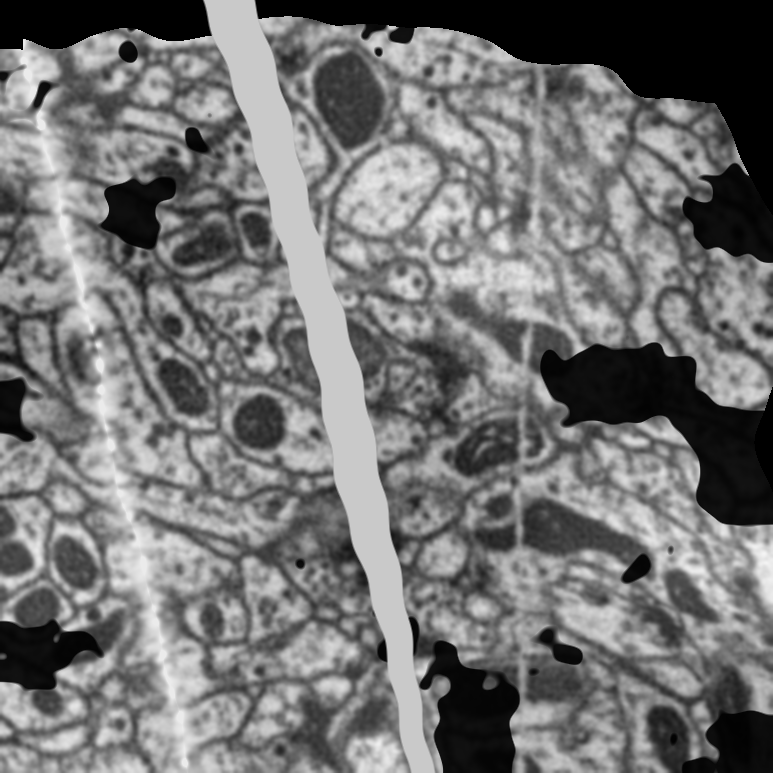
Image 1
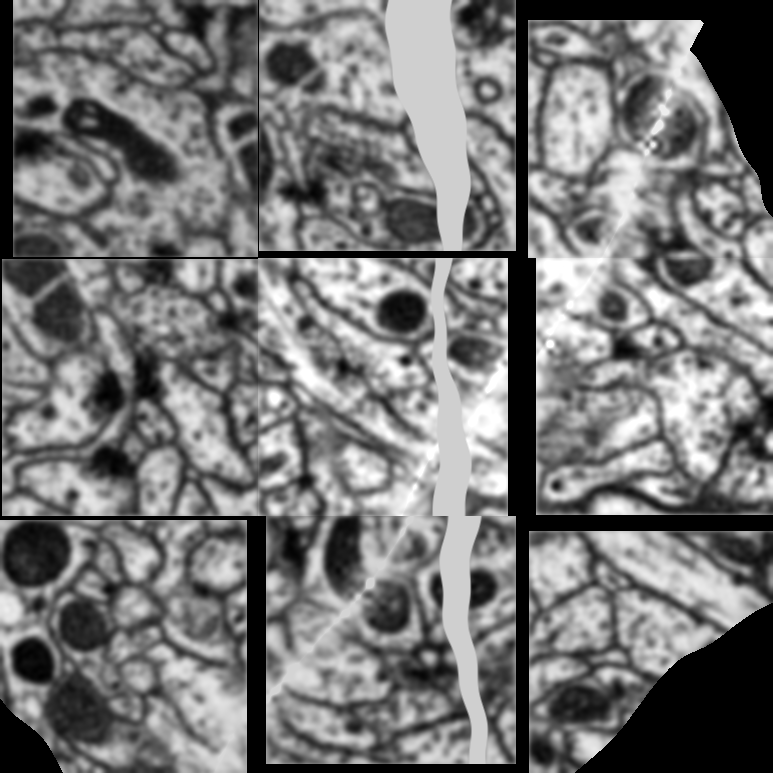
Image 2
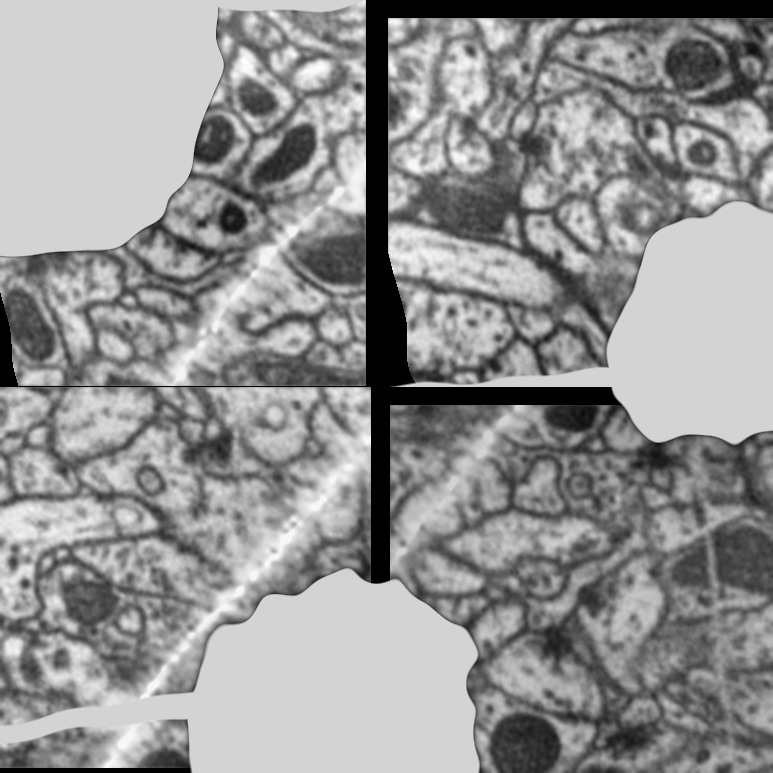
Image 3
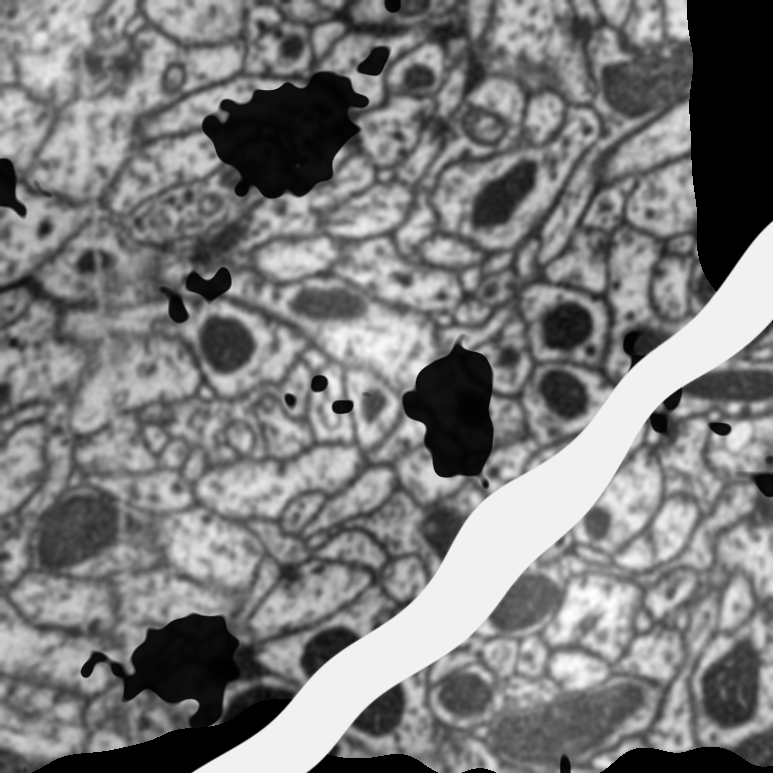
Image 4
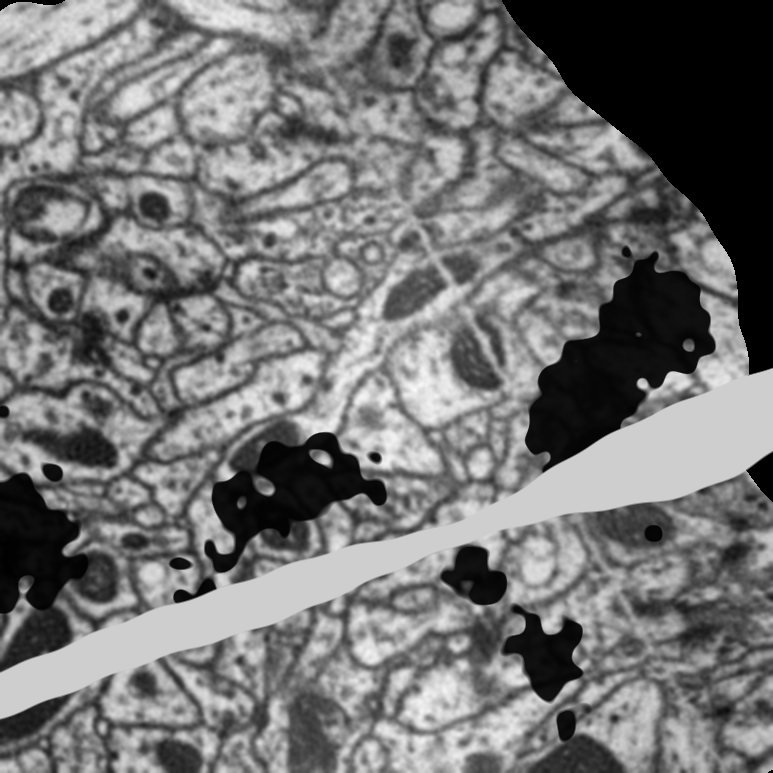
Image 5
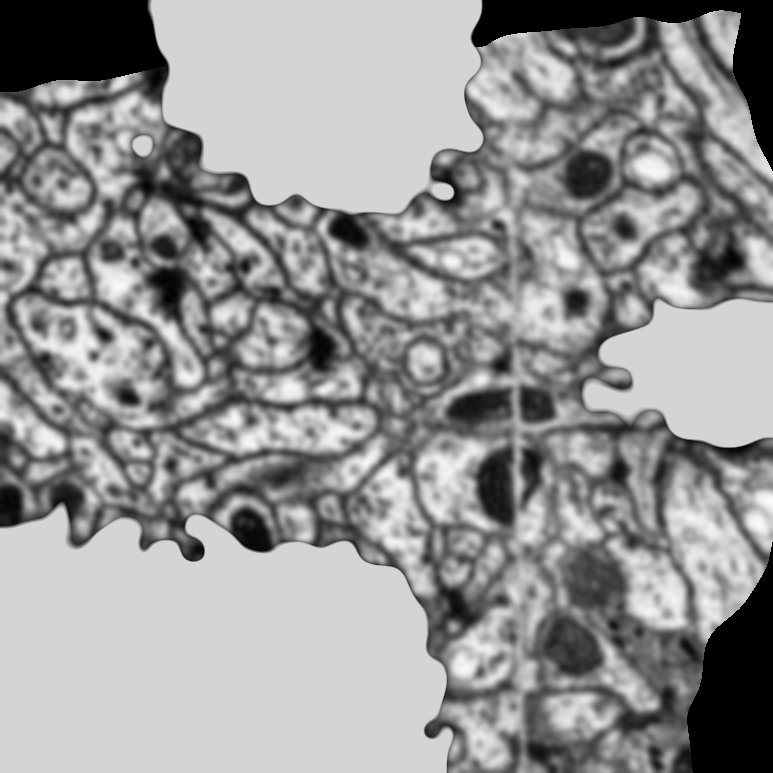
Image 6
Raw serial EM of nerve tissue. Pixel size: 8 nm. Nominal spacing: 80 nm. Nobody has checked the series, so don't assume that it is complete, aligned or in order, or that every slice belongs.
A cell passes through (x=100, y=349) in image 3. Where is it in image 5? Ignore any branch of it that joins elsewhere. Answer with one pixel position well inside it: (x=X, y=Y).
(x=79, y=755)

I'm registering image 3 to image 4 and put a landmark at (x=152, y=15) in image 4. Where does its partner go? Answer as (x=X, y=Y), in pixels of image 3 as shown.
(x=156, y=408)

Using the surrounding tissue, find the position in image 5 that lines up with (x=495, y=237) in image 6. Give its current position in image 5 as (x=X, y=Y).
(x=348, y=147)

